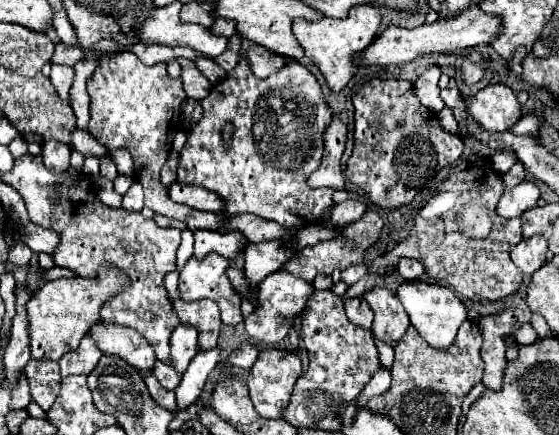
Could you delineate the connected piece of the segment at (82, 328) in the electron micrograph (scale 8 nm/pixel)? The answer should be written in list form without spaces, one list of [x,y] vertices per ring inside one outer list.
[[[103,265],[95,279],[85,277],[69,277],[45,283],[35,291],[33,299],[27,303],[29,315],[29,335],[31,335],[31,357],[33,359],[51,359],[59,361],[65,353],[77,349],[79,341],[91,331],[93,325],[101,321],[99,311],[101,305],[113,299],[129,287],[129,279],[115,265]]]

